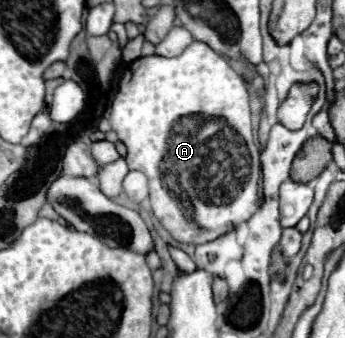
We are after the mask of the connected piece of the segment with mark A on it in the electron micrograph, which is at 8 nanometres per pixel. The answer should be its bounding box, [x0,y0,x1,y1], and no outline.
[110,41,260,243]

